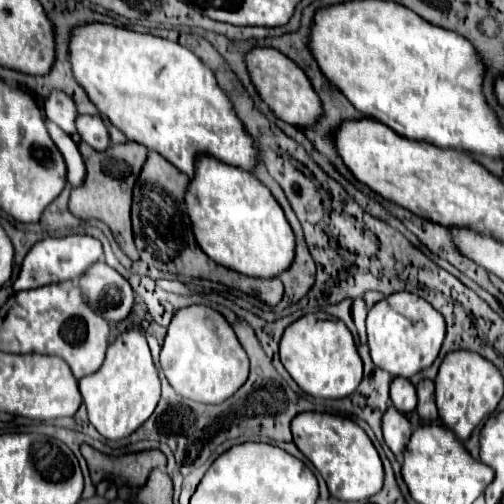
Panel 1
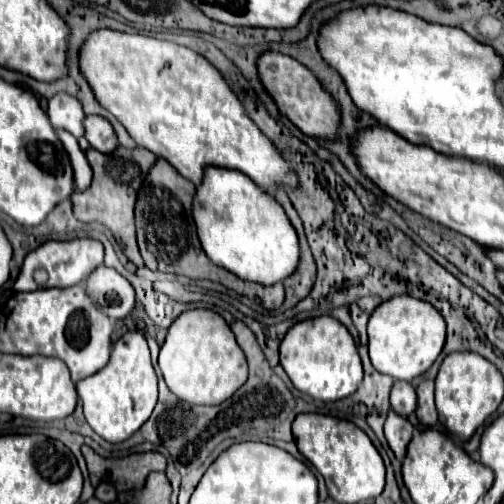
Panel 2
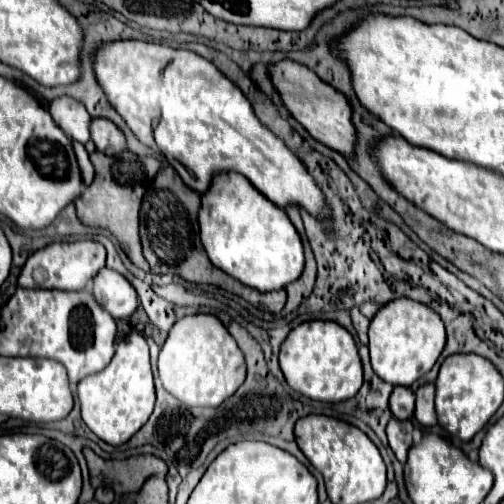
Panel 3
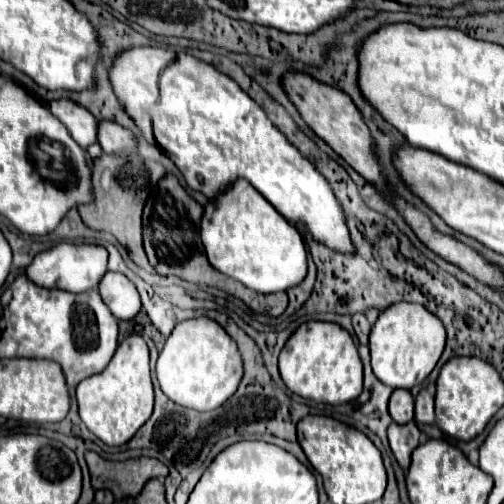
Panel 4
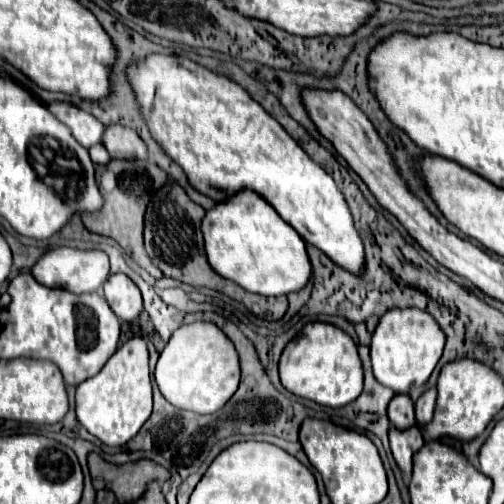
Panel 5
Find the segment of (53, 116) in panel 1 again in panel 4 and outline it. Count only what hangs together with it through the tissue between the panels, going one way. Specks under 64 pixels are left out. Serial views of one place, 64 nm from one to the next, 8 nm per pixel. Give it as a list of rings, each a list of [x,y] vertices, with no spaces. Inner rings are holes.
[[[60,98],[52,100],[48,108],[56,118],[60,118],[60,122],[68,128],[70,136],[80,144],[80,148],[86,150],[90,144],[96,142],[98,122],[82,104],[76,104],[70,98]]]

